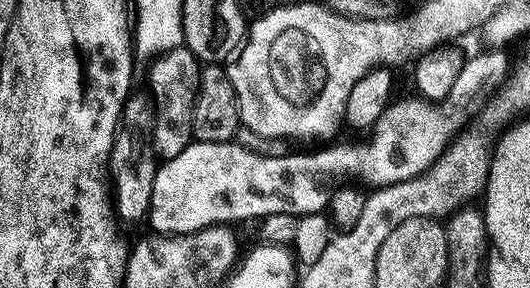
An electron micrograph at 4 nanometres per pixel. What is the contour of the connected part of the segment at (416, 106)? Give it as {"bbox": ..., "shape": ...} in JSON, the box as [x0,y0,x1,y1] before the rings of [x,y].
{"bbox":[149,49,509,234],"shape":[[[502,49],[480,53],[476,58],[468,57],[464,61],[453,88],[449,89],[449,94],[443,99],[431,101],[422,96],[414,96],[415,98],[403,98],[400,102],[399,99],[392,101],[385,112],[381,112],[379,119],[364,137],[368,137],[364,142],[347,142],[344,146],[327,144],[324,145],[327,146],[324,150],[315,150],[312,154],[282,152],[275,156],[263,156],[239,146],[235,140],[192,141],[185,152],[166,159],[155,174],[149,211],[150,229],[156,234],[192,234],[210,226],[242,224],[249,217],[267,219],[274,214],[317,214],[327,210],[327,201],[335,190],[348,184],[358,184],[363,188],[392,186],[425,172],[442,156],[456,135],[482,111],[489,95],[509,72],[509,61],[507,62],[506,53]]]}

